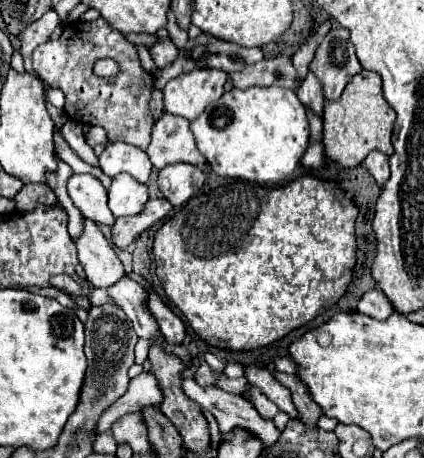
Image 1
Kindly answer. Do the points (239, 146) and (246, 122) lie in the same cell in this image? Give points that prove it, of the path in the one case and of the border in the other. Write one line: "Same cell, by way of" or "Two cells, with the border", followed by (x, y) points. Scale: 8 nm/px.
Same cell, by way of (239, 139)

